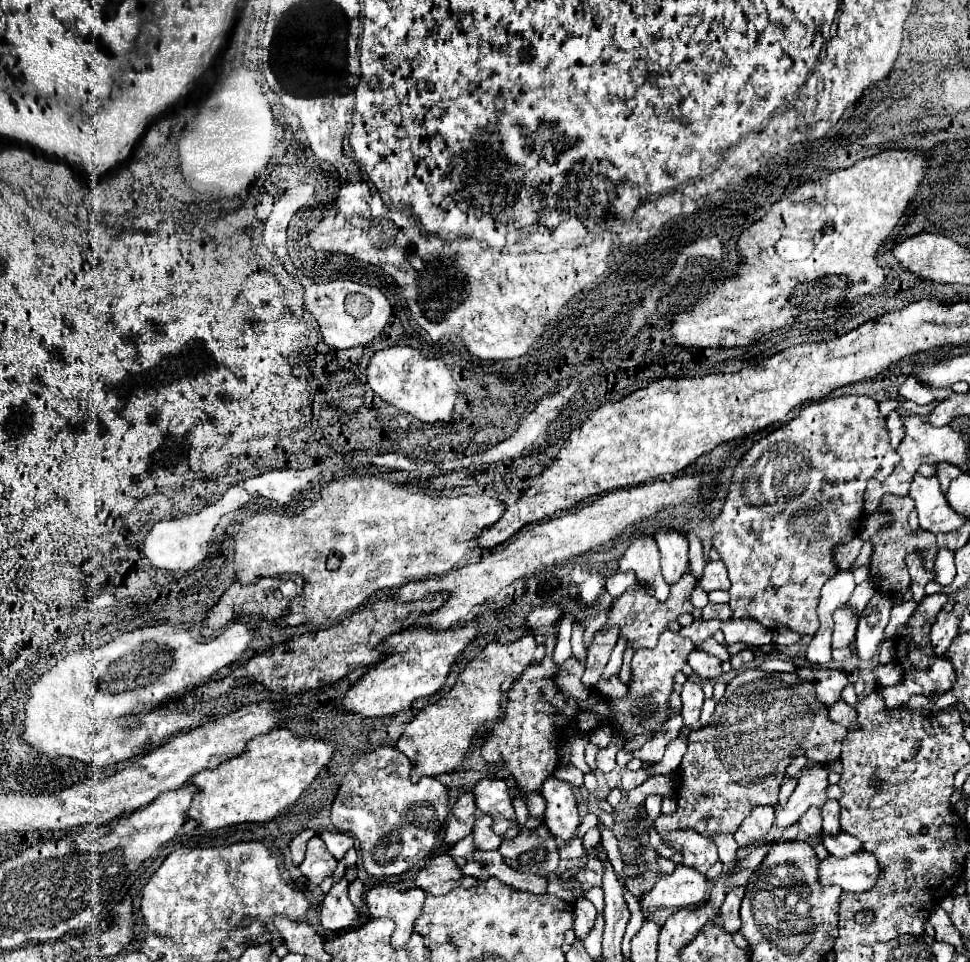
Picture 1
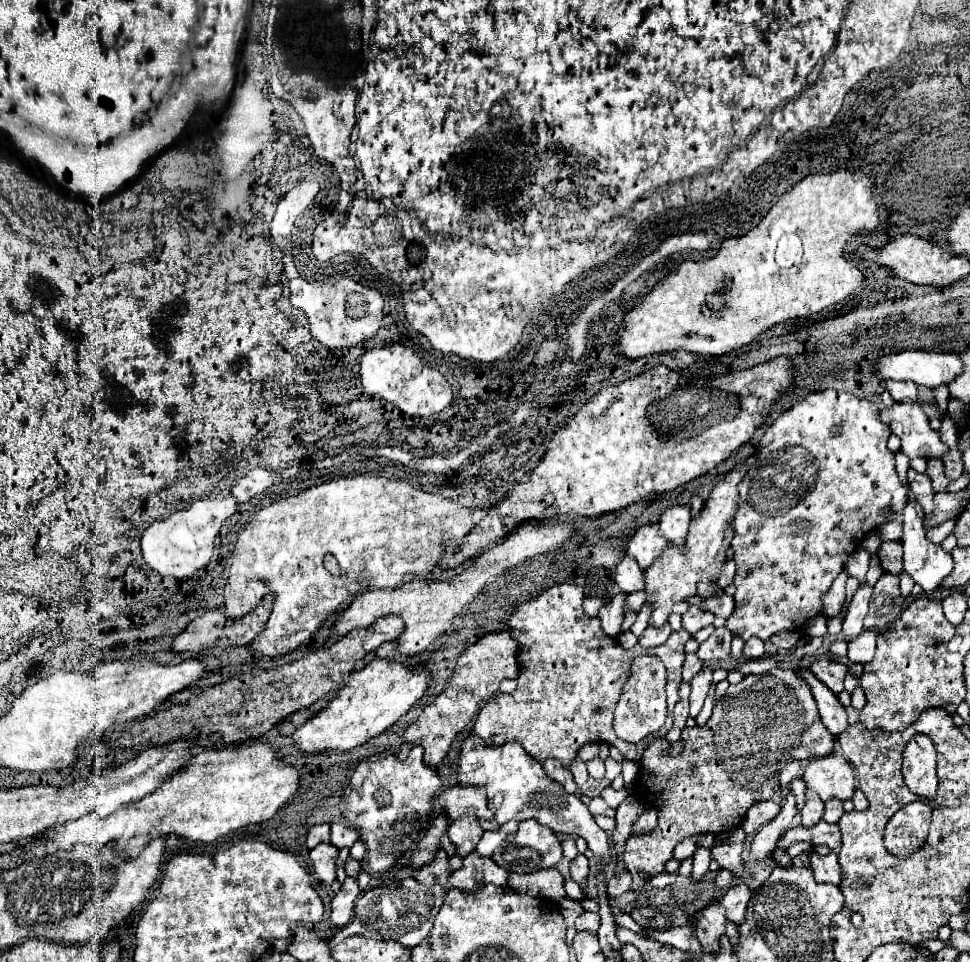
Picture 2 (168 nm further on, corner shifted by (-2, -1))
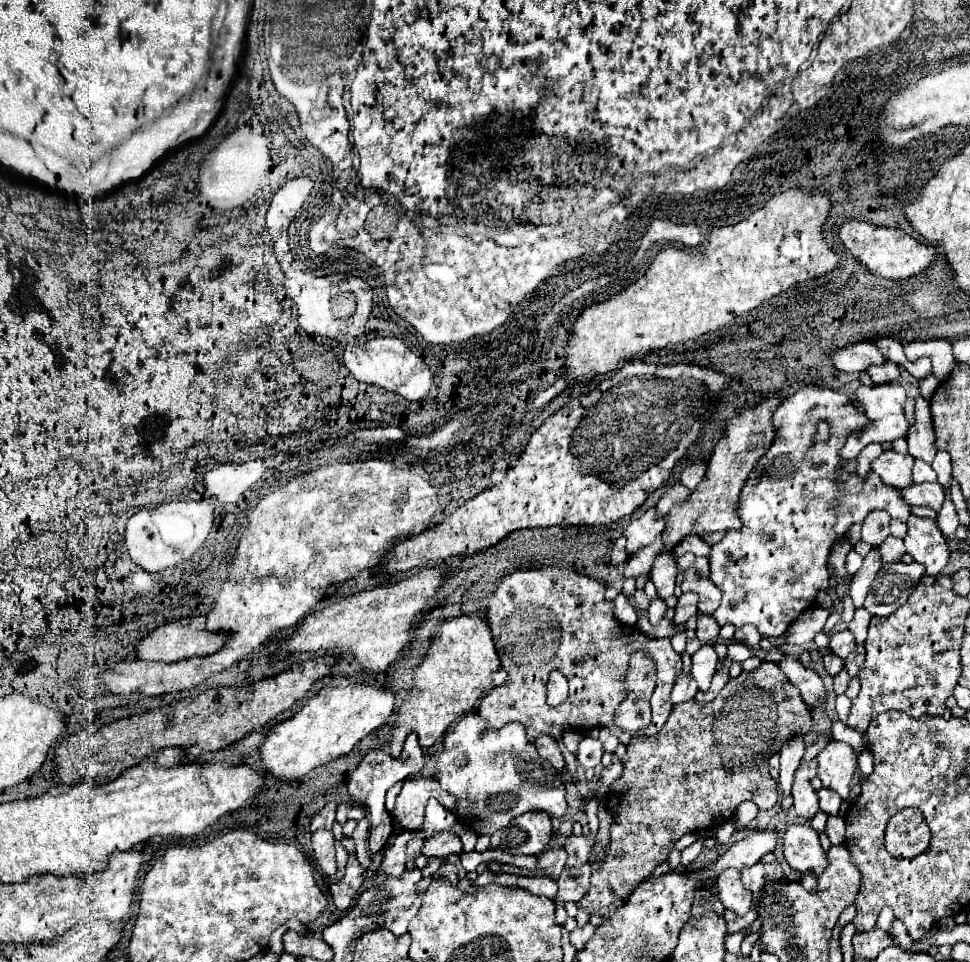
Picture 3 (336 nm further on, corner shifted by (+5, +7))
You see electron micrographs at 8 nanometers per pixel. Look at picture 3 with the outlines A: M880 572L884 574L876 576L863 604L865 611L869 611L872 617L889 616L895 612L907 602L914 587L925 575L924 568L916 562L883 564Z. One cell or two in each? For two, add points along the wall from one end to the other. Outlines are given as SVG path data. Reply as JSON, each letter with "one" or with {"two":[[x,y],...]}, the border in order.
{"A":"one"}

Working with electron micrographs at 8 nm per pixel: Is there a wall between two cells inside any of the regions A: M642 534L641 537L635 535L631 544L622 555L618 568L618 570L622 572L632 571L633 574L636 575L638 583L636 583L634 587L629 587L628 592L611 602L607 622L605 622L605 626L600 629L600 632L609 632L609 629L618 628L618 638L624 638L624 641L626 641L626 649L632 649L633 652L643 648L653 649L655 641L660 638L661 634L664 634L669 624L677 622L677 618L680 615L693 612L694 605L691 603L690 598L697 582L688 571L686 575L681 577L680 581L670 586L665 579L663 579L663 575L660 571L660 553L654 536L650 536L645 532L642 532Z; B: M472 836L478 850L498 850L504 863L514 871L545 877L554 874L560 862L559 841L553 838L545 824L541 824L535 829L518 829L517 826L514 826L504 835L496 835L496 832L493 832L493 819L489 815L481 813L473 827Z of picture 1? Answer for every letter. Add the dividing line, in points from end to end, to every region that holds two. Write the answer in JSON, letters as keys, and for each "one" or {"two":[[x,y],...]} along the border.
{"A":{"two":[[638,582],[647,588],[658,601],[662,601],[667,597],[670,586]]},"B":{"two":[[520,829],[513,837],[507,837],[498,846],[498,849]]}}

